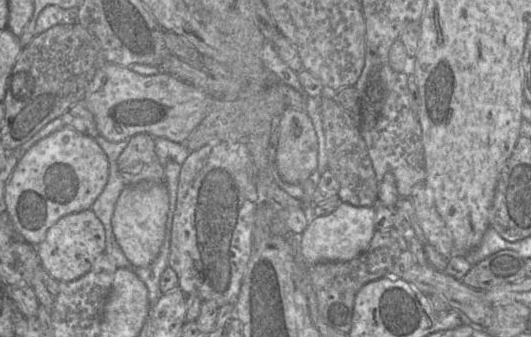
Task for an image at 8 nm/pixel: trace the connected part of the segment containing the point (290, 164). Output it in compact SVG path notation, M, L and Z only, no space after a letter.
M287 107L276 120L278 143L275 165L280 177L291 184L300 185L317 169L318 138L311 118L306 111Z

